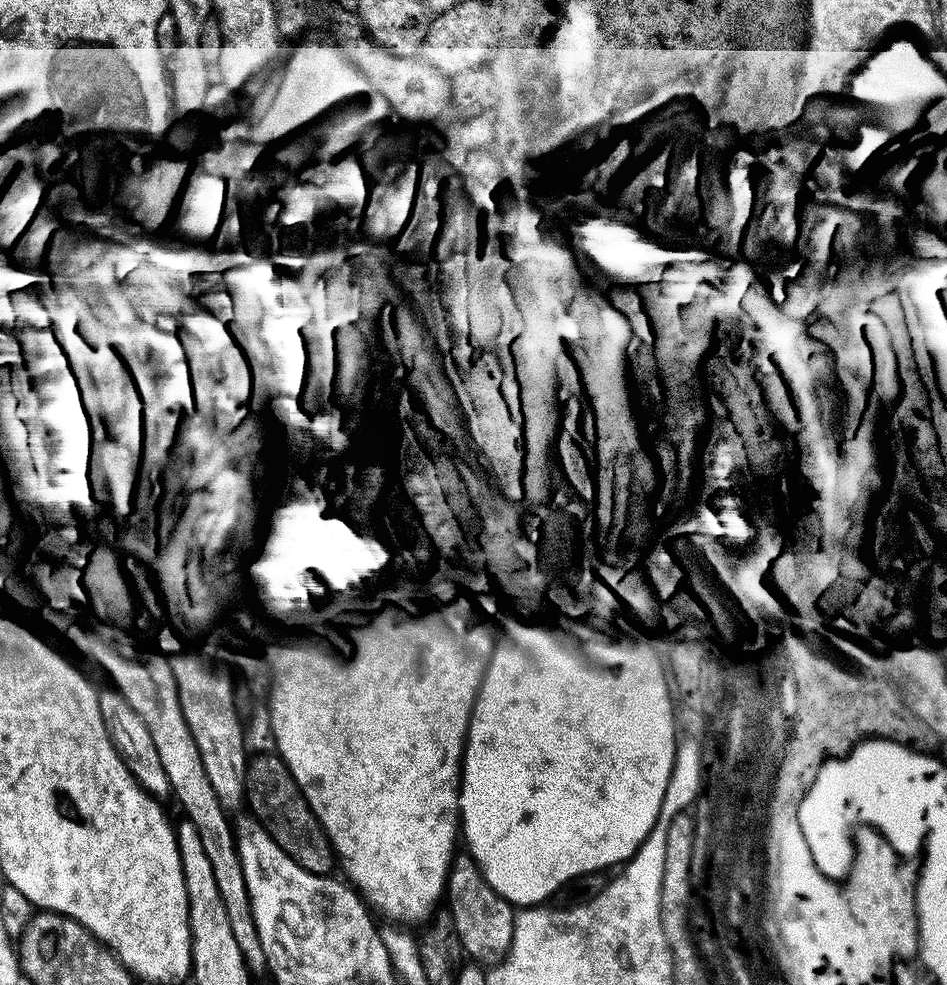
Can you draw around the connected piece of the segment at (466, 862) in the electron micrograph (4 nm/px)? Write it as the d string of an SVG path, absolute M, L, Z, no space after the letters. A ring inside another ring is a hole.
M453 855L452 865L448 867L448 886L446 889L446 904L452 915L452 925L457 943L477 965L493 968L507 956L512 947L513 926L515 924L515 909L511 901L505 900L486 882L471 855Z

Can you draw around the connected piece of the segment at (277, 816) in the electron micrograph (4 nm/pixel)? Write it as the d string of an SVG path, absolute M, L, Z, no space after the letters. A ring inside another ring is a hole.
M279 755L256 756L247 761L244 769L244 794L246 804L252 807L251 815L264 828L264 834L286 853L302 870L315 876L329 875L334 868L334 853L324 827L316 820L312 807L300 793L296 779L284 765Z

